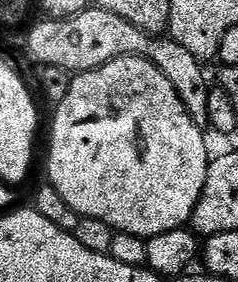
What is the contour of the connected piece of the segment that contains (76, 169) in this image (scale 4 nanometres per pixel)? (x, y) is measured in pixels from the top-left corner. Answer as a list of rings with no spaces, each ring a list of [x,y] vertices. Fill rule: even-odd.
[[[139,56],[135,58],[116,58],[96,70],[85,70],[77,73],[72,79],[66,98],[55,107],[56,119],[52,122],[52,147],[48,150],[48,178],[47,181],[58,188],[58,196],[70,204],[85,218],[102,220],[102,224],[110,224],[110,228],[117,232],[130,232],[130,236],[138,236],[145,240],[154,236],[162,236],[162,232],[170,232],[187,227],[192,221],[192,213],[202,196],[202,188],[206,184],[206,172],[210,161],[208,142],[204,139],[205,131],[197,126],[196,121],[186,112],[178,92],[166,80],[166,76],[152,62]]]

